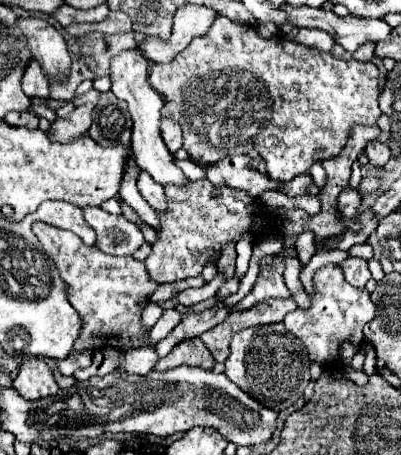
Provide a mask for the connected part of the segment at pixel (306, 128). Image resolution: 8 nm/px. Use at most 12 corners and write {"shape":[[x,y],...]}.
{"shape":[[224,16],[154,64],[202,168],[272,180],[376,124],[380,68]]}

